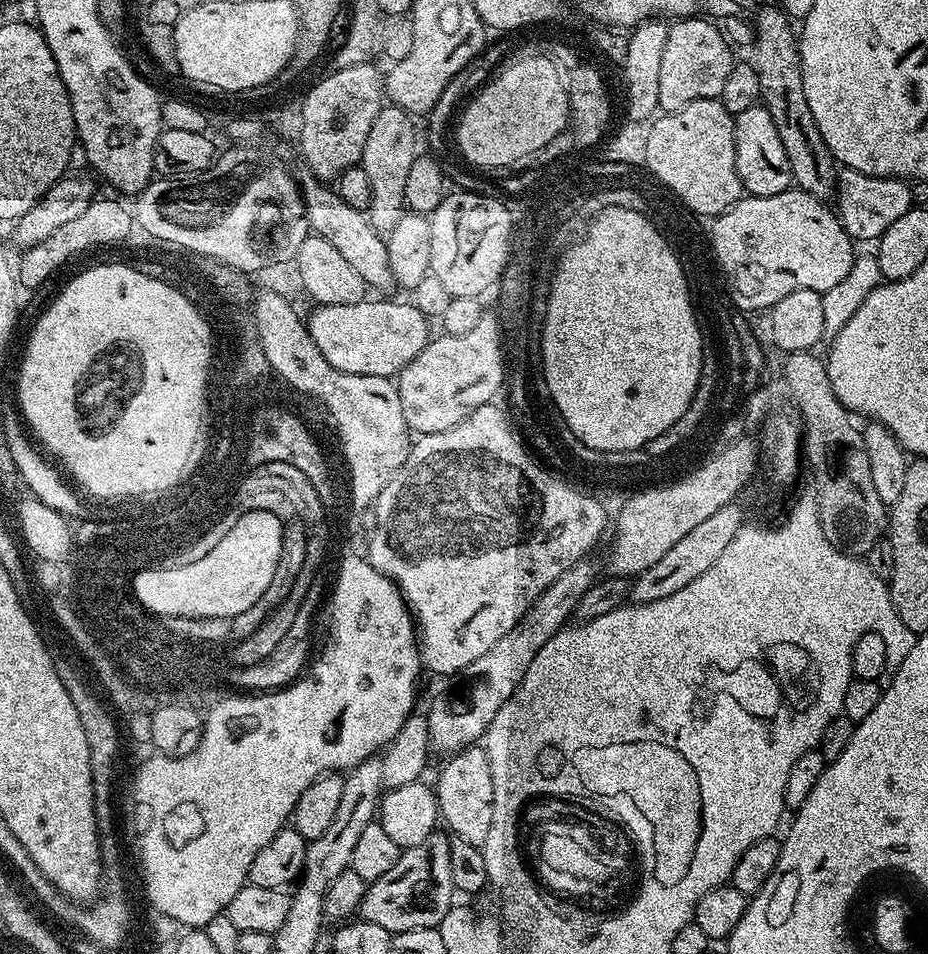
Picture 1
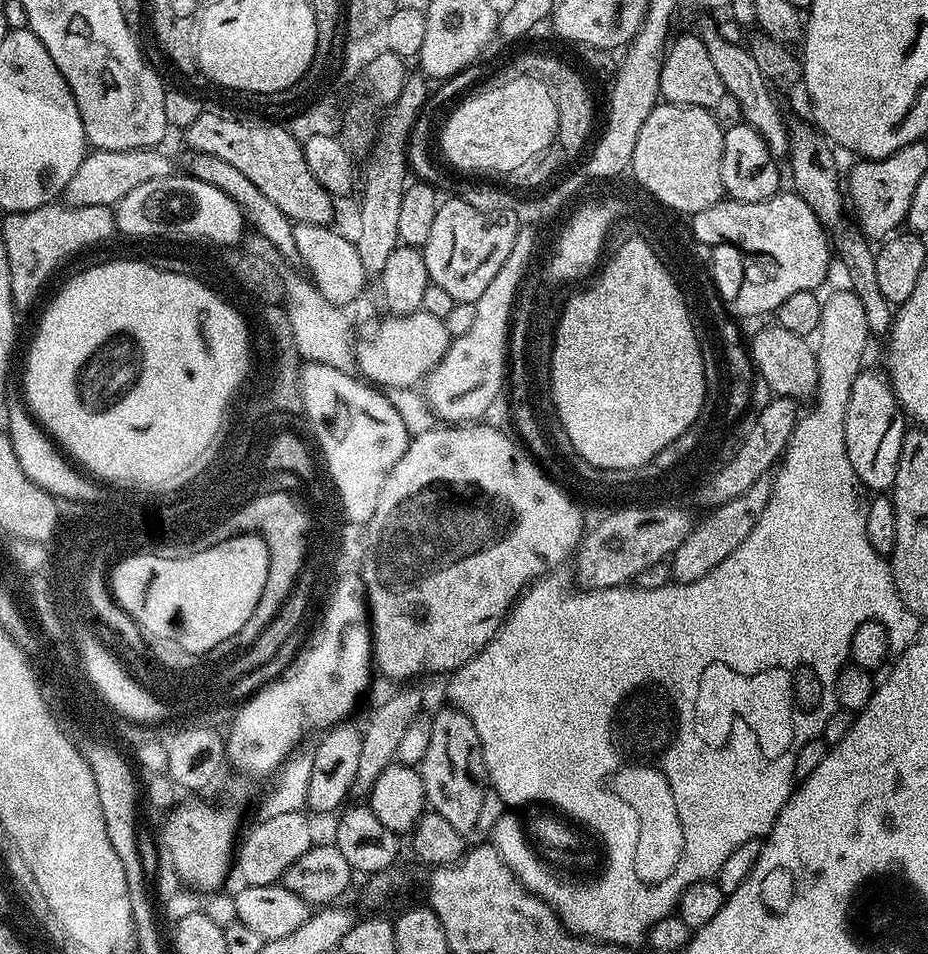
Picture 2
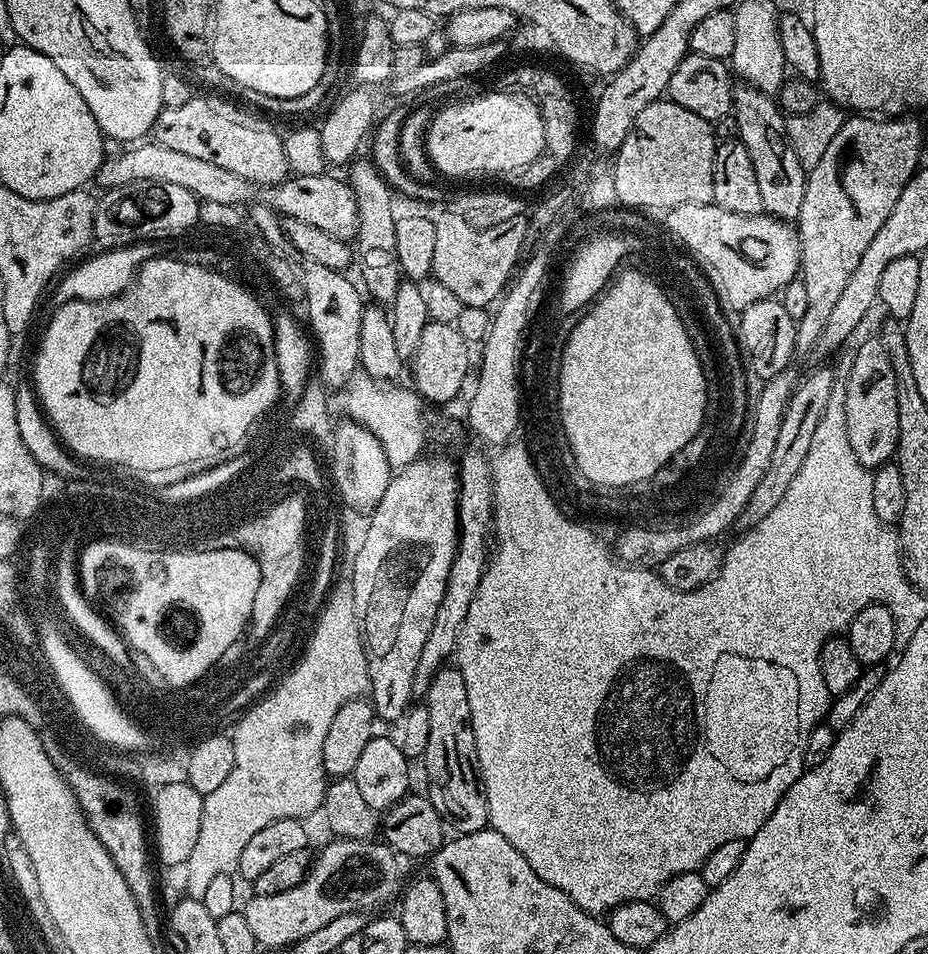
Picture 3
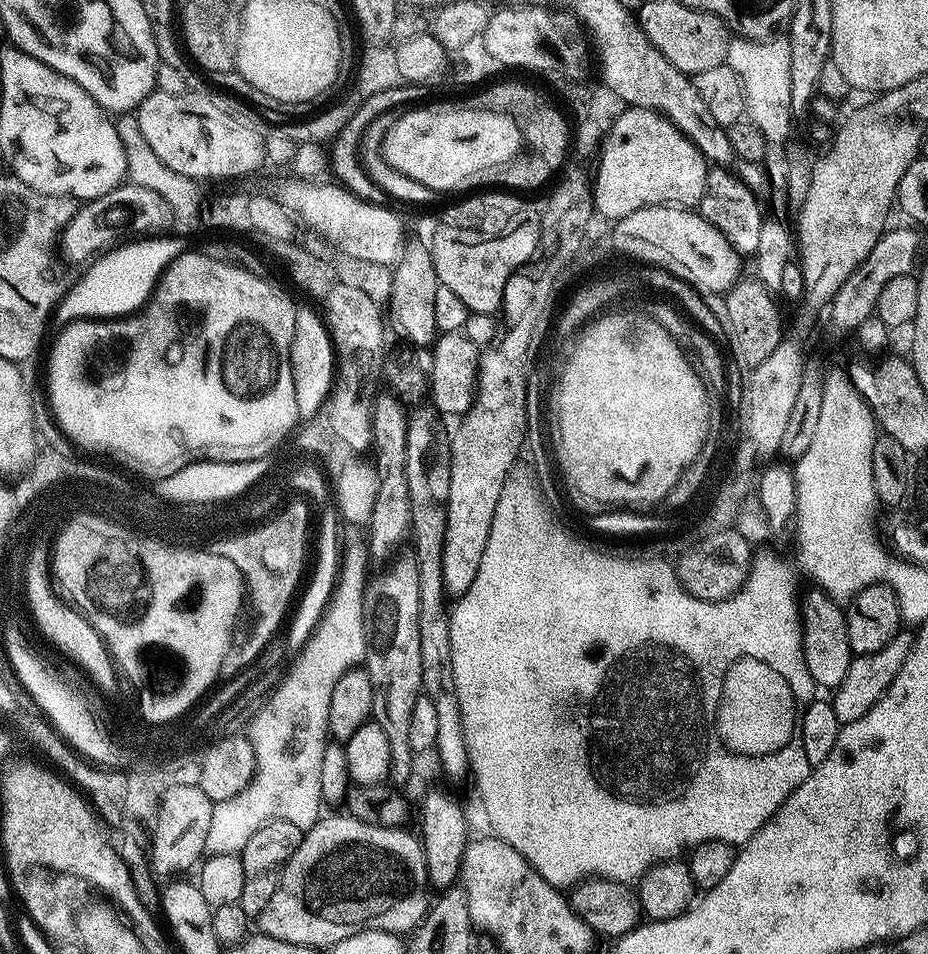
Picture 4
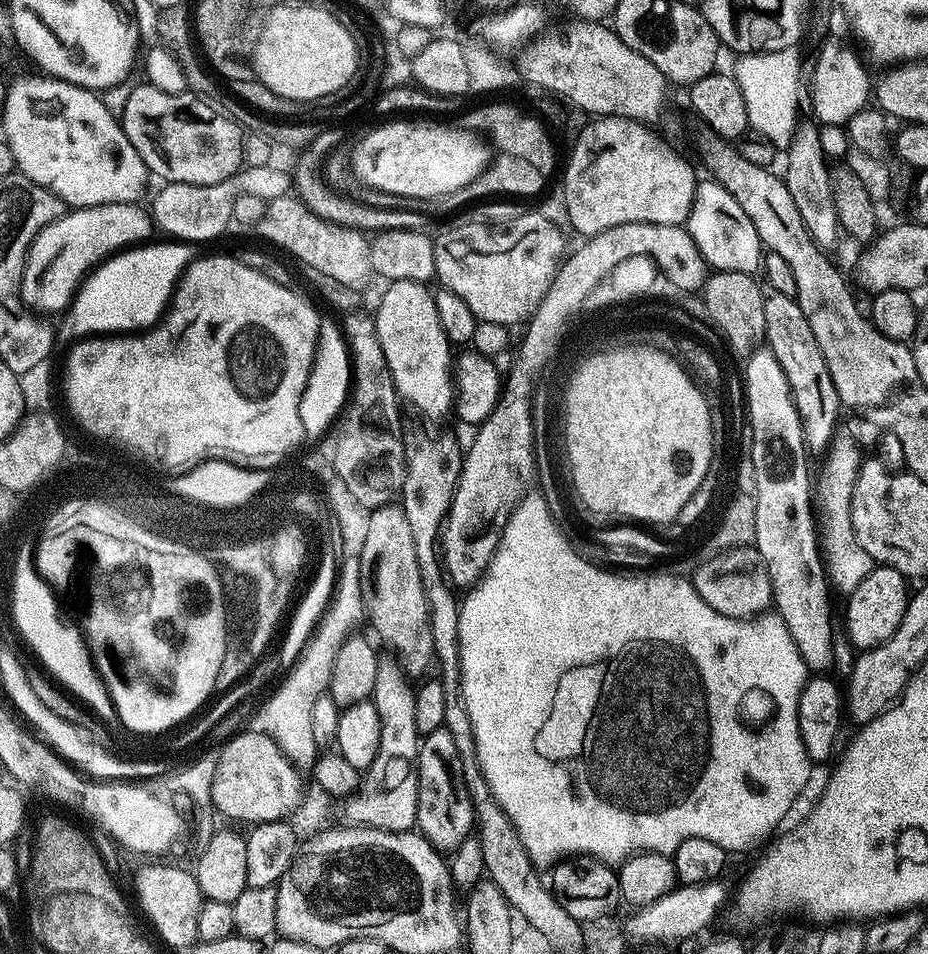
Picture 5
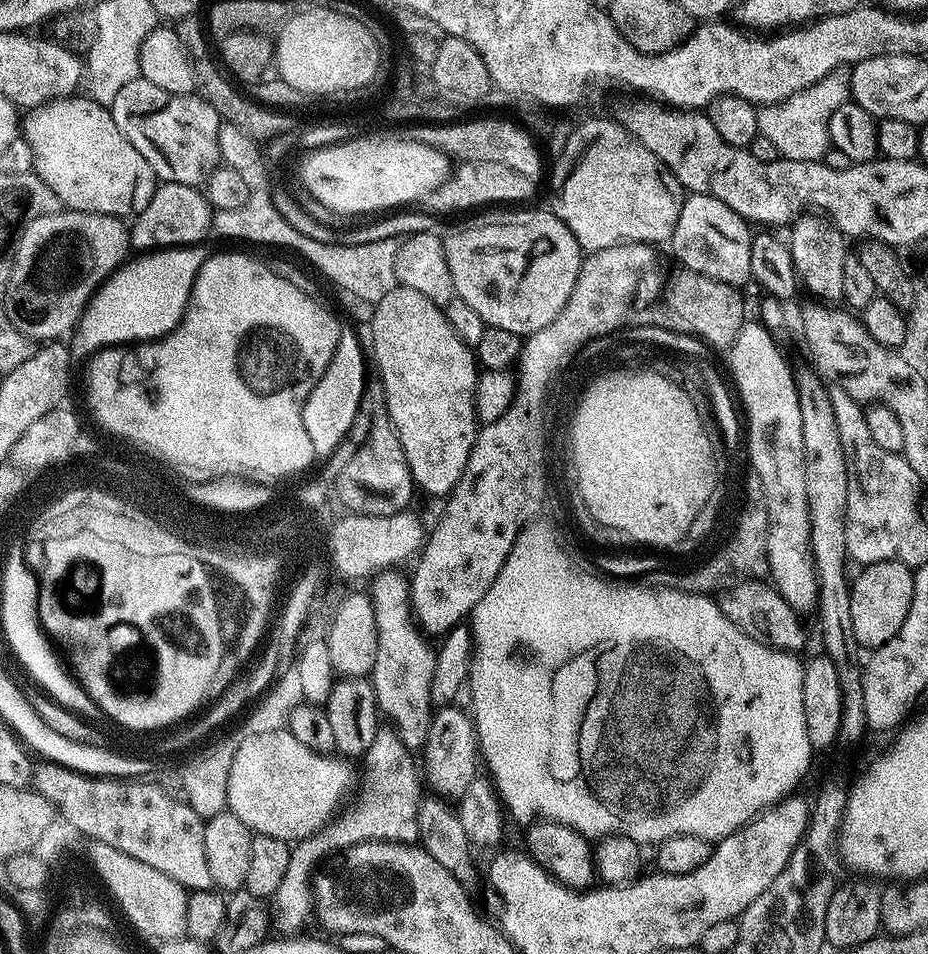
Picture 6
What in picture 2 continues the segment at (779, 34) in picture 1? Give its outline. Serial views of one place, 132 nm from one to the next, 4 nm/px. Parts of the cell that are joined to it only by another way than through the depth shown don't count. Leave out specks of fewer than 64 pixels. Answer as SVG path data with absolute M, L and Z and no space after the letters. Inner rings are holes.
M807 119L792 124L788 129L788 155L786 163L792 170L791 191L795 192L814 210L818 222L825 232L830 234L830 244L838 260L844 263L848 271L850 290L858 294L863 308L866 310L866 326L873 337L883 337L892 327L894 305L882 298L882 290L878 290L878 266L876 252L867 236L854 226L854 220L846 211L846 192L842 187L842 176L836 173L836 156L833 145L827 136Z

